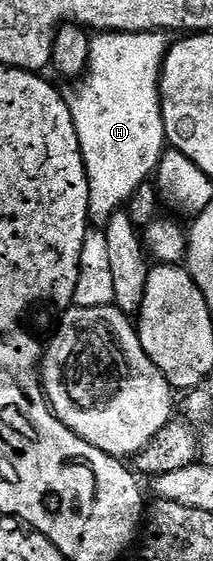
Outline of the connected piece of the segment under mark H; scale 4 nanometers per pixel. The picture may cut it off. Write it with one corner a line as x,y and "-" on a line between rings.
106,31
97,34
90,45
88,69
75,84
76,92
67,96
88,174
88,222
93,227
83,242
78,285
75,286
73,299
75,306
106,307
113,304
114,280
106,235
102,229
107,227
110,217
114,217
114,213
127,204
134,189
149,182
166,150
164,118
160,108
160,70
164,67
169,46
169,36
163,31

